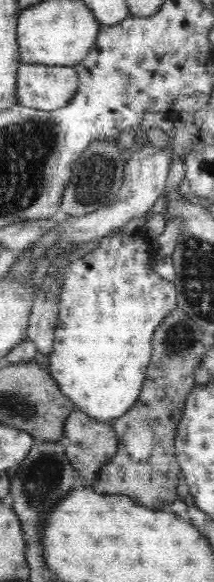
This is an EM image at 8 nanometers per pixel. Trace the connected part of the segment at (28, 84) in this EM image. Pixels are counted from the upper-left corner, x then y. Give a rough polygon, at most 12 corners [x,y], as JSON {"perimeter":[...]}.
{"perimeter":[[21,64],[18,104],[49,111],[79,88],[72,66]]}

